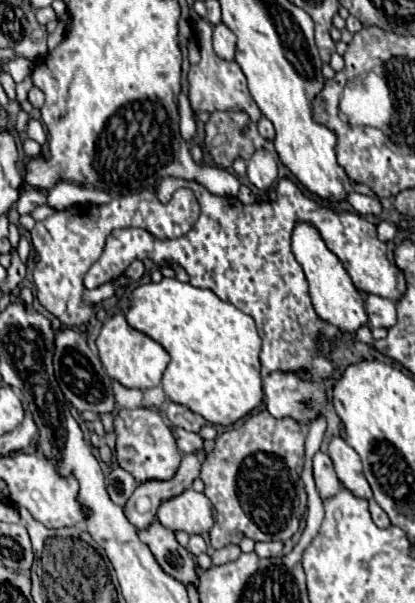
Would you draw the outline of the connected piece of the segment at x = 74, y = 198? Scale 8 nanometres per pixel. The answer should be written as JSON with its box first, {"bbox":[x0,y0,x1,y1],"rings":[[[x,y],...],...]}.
{"bbox":[48,182,110,210],"rings":[[[58,182],[56,188],[48,192],[48,206],[56,210],[66,210],[76,204],[108,204],[110,194],[98,188],[84,188],[74,182]]]}

